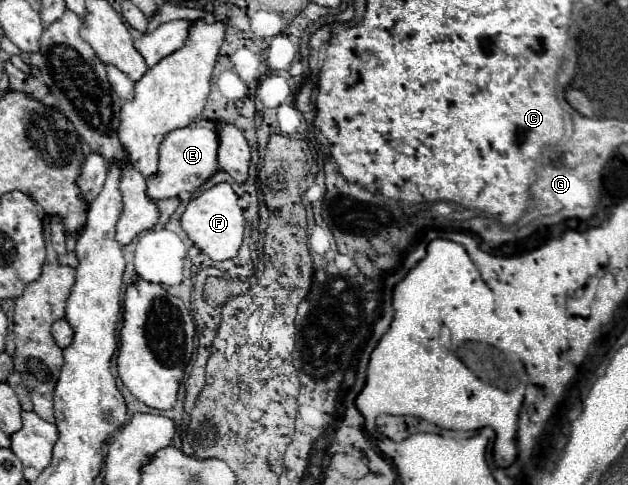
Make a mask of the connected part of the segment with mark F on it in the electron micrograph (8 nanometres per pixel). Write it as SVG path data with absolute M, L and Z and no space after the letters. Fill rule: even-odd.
M218 183L206 189L204 193L200 193L198 197L194 197L180 217L180 225L186 231L186 235L212 261L226 261L236 257L238 253L244 235L244 217L236 201L238 195L232 191L232 187L228 183Z

